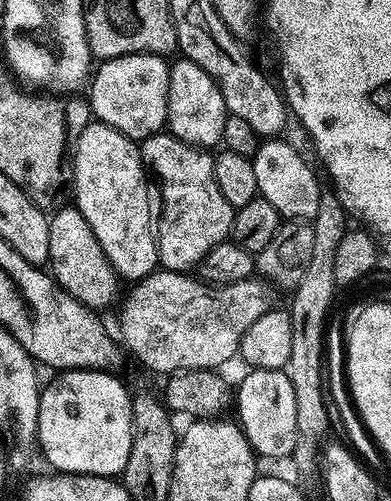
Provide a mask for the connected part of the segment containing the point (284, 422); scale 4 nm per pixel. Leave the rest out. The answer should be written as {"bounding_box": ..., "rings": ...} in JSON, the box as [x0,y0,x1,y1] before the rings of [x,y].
{"bounding_box":[234,369,298,459],"rings":[[[249,369],[234,394],[234,410],[240,413],[238,425],[248,437],[248,443],[261,459],[285,458],[296,446],[298,420],[294,409],[294,387],[283,370]]]}

